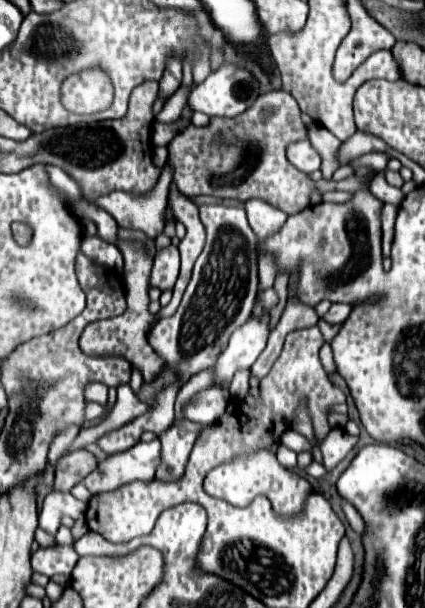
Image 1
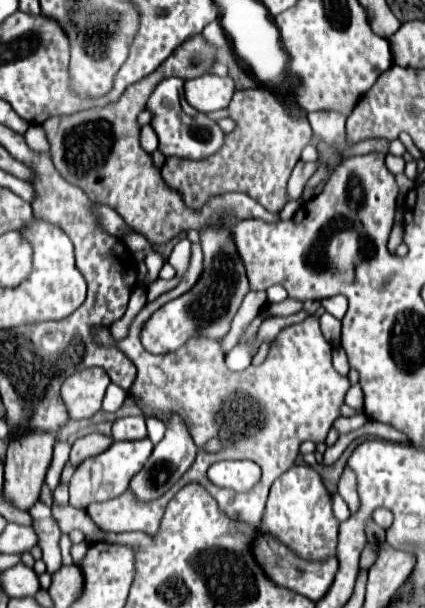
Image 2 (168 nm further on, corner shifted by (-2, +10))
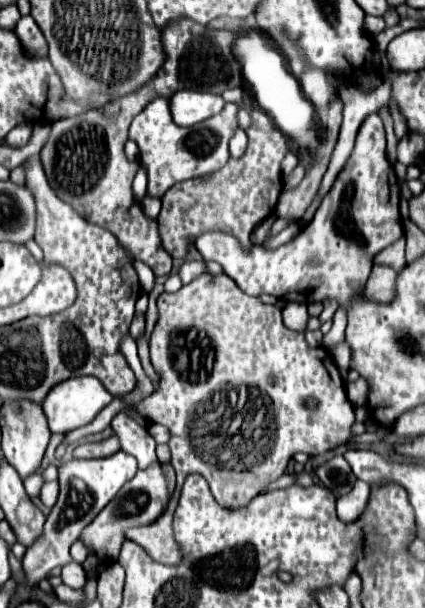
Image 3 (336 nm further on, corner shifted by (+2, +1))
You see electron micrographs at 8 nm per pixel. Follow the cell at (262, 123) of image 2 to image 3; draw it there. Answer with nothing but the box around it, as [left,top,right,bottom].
[158,109,290,257]

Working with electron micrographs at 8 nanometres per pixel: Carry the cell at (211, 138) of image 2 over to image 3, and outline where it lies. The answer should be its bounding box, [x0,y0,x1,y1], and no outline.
[130,97,238,197]

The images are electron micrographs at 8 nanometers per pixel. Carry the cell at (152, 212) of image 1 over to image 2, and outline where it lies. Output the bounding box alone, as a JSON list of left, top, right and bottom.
[124,232,150,252]

